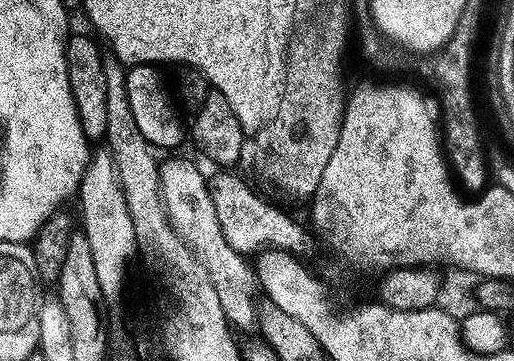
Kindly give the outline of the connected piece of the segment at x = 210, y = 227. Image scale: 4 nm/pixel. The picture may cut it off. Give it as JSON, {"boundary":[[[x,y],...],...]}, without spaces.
{"boundary":[[[169,158],[160,163],[161,199],[169,213],[169,222],[175,232],[191,248],[197,261],[203,263],[205,271],[215,284],[215,292],[219,292],[219,304],[223,304],[225,319],[234,327],[249,326],[256,323],[259,313],[259,283],[257,271],[247,263],[246,255],[235,252],[231,244],[223,236],[223,228],[219,224],[219,216],[215,212],[213,197],[209,191],[207,178],[189,158]]]}

